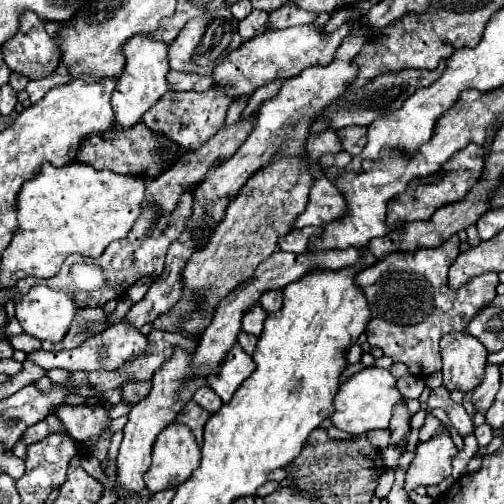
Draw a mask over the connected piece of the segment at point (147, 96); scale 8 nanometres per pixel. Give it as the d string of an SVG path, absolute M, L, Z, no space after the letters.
M136 34L124 44L122 52L126 56L126 68L118 76L118 86L112 92L112 108L116 124L120 124L122 128L130 128L138 124L144 112L148 112L148 108L156 104L158 98L164 96L164 92L168 90L168 80L166 80L170 70L168 44L154 40L152 34Z

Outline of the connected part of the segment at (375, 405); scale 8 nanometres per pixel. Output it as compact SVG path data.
M376 366L364 368L340 386L336 394L336 410L332 414L332 422L336 428L354 436L376 428L390 428L390 418L398 404L402 404L402 394L400 390L396 390L396 378L390 374L390 370Z

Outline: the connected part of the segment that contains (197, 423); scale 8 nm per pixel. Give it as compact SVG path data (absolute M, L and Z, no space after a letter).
M194 400L188 402L188 406L184 406L184 410L178 414L178 422L188 426L196 438L198 444L202 444L202 430L204 430L204 424L208 422L210 418L210 412L206 412L204 408L200 408Z

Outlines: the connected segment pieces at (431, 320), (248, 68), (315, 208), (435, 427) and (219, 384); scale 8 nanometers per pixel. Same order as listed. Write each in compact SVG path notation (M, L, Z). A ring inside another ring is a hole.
M458 236L448 238L442 246L432 250L416 250L416 252L396 252L390 254L384 260L378 260L376 264L364 268L354 278L356 286L364 292L372 318L380 318L382 324L370 322L370 328L366 330L368 344L374 348L382 348L384 356L390 356L394 362L404 362L408 366L408 372L414 376L430 376L442 368L440 360L440 348L438 342L446 330L448 332L462 332L468 328L472 318L480 312L480 308L488 306L496 298L496 286L498 286L498 274L484 274L478 278L472 278L468 286L460 290L448 288L448 268L460 254L458 250Z
M356 20L344 22L338 30L324 34L322 28L312 28L312 26L294 26L286 30L274 30L274 32L264 32L260 36L250 38L244 42L240 48L230 52L212 72L216 86L224 86L226 94L232 98L240 96L252 96L256 88L272 82L274 78L292 78L300 74L302 70L310 66L326 66L332 62L336 48L340 42L352 34L352 26Z
M316 172L314 176L316 176L316 184L310 190L310 202L308 202L304 214L294 220L292 230L304 228L304 226L330 224L330 222L338 220L340 216L348 214L344 196L336 190L336 186L332 186L326 180L324 172Z
M428 414L428 416L426 416L424 426L422 426L422 428L420 428L420 432L418 432L418 436L420 436L420 440L428 440L428 438L432 438L438 430L444 430L444 428L442 428L442 424L440 424L440 420L438 420L436 416Z
M236 344L224 364L220 366L218 374L214 374L212 378L208 378L208 386L222 398L222 402L226 404L234 392L240 388L240 384L254 372L254 362L248 354L244 354L244 350L240 350L240 346Z

